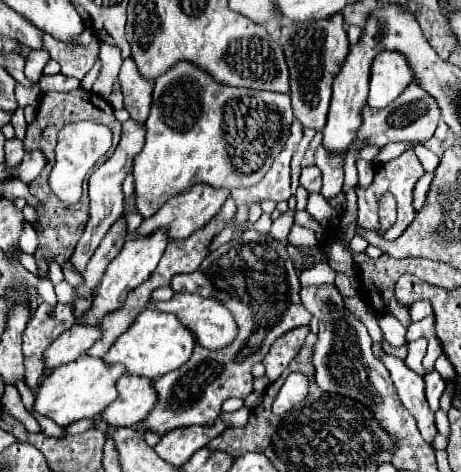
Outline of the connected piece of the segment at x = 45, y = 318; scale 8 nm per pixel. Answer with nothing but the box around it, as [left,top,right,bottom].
[24,303,74,391]

